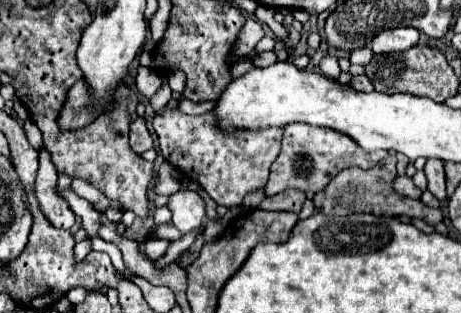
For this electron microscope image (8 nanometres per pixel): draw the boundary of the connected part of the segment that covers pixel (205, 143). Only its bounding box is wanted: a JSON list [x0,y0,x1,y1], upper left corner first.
[152,106,282,206]

